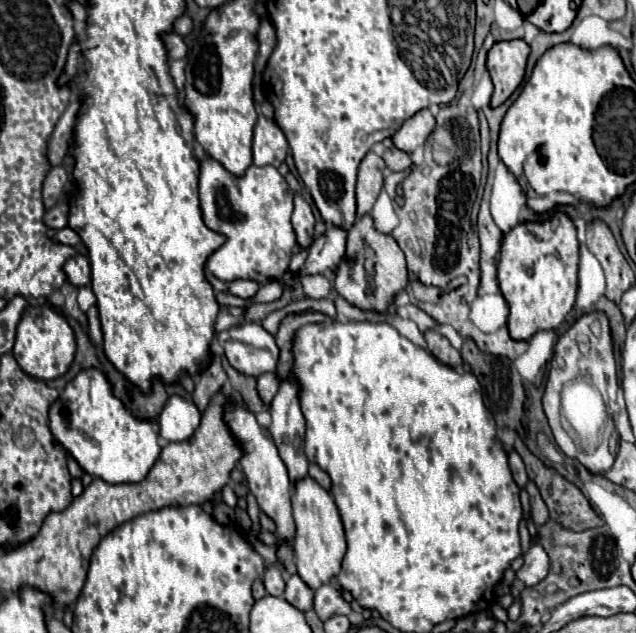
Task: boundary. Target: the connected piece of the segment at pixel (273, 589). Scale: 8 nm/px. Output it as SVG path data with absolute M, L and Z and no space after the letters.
M271 566L271 568L265 570L263 584L265 584L265 588L271 596L283 596L283 592L285 592L285 574L279 568Z

